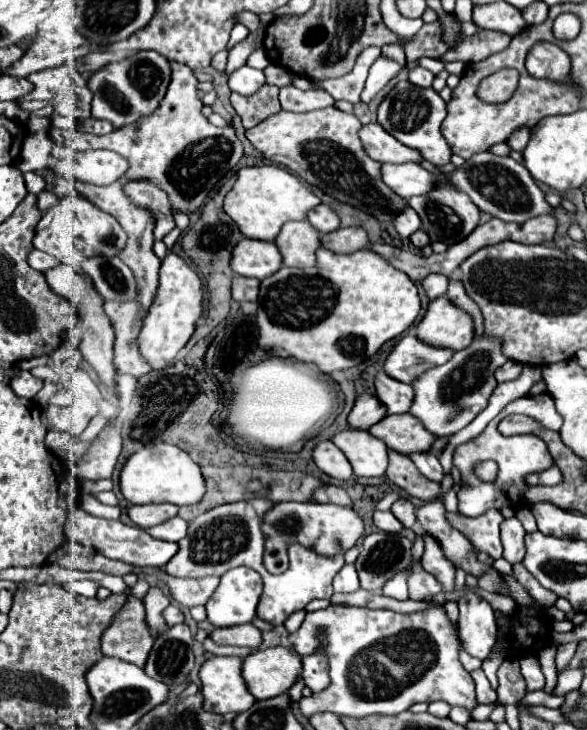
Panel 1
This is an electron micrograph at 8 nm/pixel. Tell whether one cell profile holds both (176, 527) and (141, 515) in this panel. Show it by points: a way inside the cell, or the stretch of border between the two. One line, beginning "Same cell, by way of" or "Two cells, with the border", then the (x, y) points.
Two cells, with the border (146, 529), (162, 524), (178, 515)

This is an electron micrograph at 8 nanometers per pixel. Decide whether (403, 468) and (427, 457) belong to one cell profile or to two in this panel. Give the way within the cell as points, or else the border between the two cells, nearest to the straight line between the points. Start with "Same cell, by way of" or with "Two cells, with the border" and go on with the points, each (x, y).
Two cells, with the border (408, 455), (408, 457), (415, 463), (415, 466), (417, 466), (420, 473), (423, 473), (427, 478), (429, 478), (429, 480), (441, 483)

